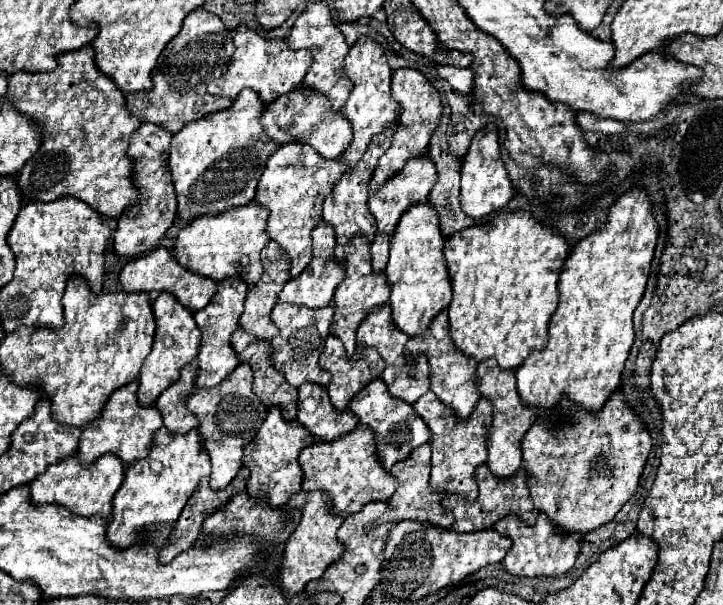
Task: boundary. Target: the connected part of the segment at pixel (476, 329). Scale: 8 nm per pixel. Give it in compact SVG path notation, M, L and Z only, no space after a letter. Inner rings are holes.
M522 211L500 213L490 221L490 225L474 225L474 227L468 227L464 231L458 231L456 235L450 235L446 239L446 243L444 243L444 257L446 257L446 263L448 263L448 275L450 275L452 289L454 289L454 297L452 297L452 303L448 307L448 317L450 317L450 337L452 337L454 345L456 345L456 349L460 349L466 357L472 357L476 363L496 359L498 365L504 371L516 371L524 363L524 359L528 359L528 355L532 351L544 349L546 343L548 343L548 321L550 321L550 315L556 309L556 301L558 301L556 281L558 281L558 275L562 271L566 255L568 255L568 243L560 235L556 235L550 229L542 227L528 213L522 213Z

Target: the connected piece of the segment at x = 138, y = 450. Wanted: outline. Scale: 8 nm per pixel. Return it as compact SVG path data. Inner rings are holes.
M132 381L124 387L120 387L120 391L116 391L108 399L104 413L96 421L92 421L88 427L82 429L80 447L76 453L76 459L80 461L80 465L90 467L98 457L108 455L108 453L116 455L124 465L130 465L130 463L136 463L136 461L148 457L154 433L162 427L162 419L154 407L138 405L136 389L138 389L138 381Z

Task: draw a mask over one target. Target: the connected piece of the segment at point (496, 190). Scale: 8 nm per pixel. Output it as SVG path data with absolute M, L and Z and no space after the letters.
M486 125L472 137L470 149L462 159L460 175L462 175L460 205L462 205L462 211L470 219L482 219L486 213L496 213L496 211L504 209L508 205L508 201L514 197L514 187L508 179L508 173L506 173L502 157L500 157L498 131L494 125Z

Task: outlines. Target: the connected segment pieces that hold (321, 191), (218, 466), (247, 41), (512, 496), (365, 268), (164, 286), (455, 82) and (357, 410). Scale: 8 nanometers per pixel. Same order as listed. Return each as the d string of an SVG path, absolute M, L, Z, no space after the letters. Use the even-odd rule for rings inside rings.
M300 143L282 145L270 155L256 189L256 203L266 207L270 213L266 233L290 257L290 277L296 277L306 269L312 257L310 231L320 223L322 203L332 193L332 187L338 183L342 173L344 165L322 159L312 147L304 147Z
M240 363L220 385L194 391L186 399L186 407L200 421L198 431L204 439L204 449L212 461L210 487L224 489L242 467L242 449L256 437L268 407L252 393L252 369Z
M240 25L236 29L234 35L234 55L228 59L228 63L224 65L222 77L216 79L214 83L208 85L208 93L216 95L216 97L228 97L228 99L236 99L236 95L244 89L250 87L258 93L258 99L262 105L268 105L272 101L276 101L280 95L286 95L294 89L300 87L310 63L312 63L312 55L306 49L300 51L292 51L284 39L264 39L262 35L258 35L256 31L248 29L246 25Z
M480 465L476 469L476 483L478 483L478 499L474 503L466 503L464 499L460 497L446 497L442 501L442 507L444 509L450 509L452 513L458 513L456 515L456 521L452 523L452 531L456 533L474 533L474 531L484 531L484 529L490 529L498 519L502 517L508 517L508 515L516 515L524 525L532 525L536 523L536 517L538 517L538 509L534 507L532 503L532 497L528 495L528 487L526 487L526 473L520 469L516 471L516 475L512 475L510 479L506 481L500 481L500 479L494 479L494 475L488 473L486 465Z
M354 235L350 239L350 251L344 259L344 279L334 291L334 317L332 317L332 327L330 335L338 337L344 343L346 355L352 357L356 349L356 329L358 325L366 319L366 315L384 305L388 301L388 283L384 279L384 273L374 273L370 267L370 243L362 235Z
M156 249L148 255L128 261L120 273L120 287L126 293L170 293L192 313L204 309L216 293L216 283L212 279L204 279L194 273L188 275L188 271L180 267L166 249Z
M436 65L436 71L442 79L446 79L458 93L468 95L472 91L472 77L474 73L468 69L458 69L452 65Z
M382 379L368 383L360 393L356 393L354 399L350 401L348 409L358 417L360 425L372 429L374 441L376 441L376 451L378 451L378 461L382 467L386 467L386 471L390 471L394 463L404 461L404 455L412 453L416 447L428 443L428 439L430 439L430 431L428 431L426 423L418 415L414 415L412 405L408 405L400 399L392 399L388 395L388 389L384 387Z

